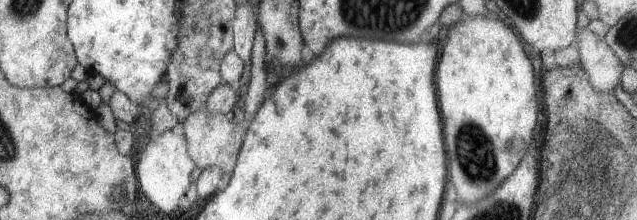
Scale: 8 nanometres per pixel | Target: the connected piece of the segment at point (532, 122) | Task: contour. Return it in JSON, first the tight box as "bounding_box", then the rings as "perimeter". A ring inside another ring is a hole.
{"bounding_box":[435,16,539,203],"perimeter":[[[465,16],[461,22],[455,22],[450,26],[447,35],[447,43],[443,45],[441,57],[438,58],[437,71],[435,71],[436,92],[439,95],[439,107],[443,119],[443,129],[445,129],[445,149],[447,149],[447,163],[449,163],[449,181],[453,181],[459,203],[473,203],[486,198],[492,191],[495,191],[501,182],[513,173],[523,156],[529,151],[529,141],[533,141],[533,133],[537,127],[537,117],[539,117],[539,99],[537,99],[537,85],[535,85],[535,75],[533,66],[525,53],[522,39],[517,35],[512,26],[505,25],[499,19],[491,19],[487,16]]]}

